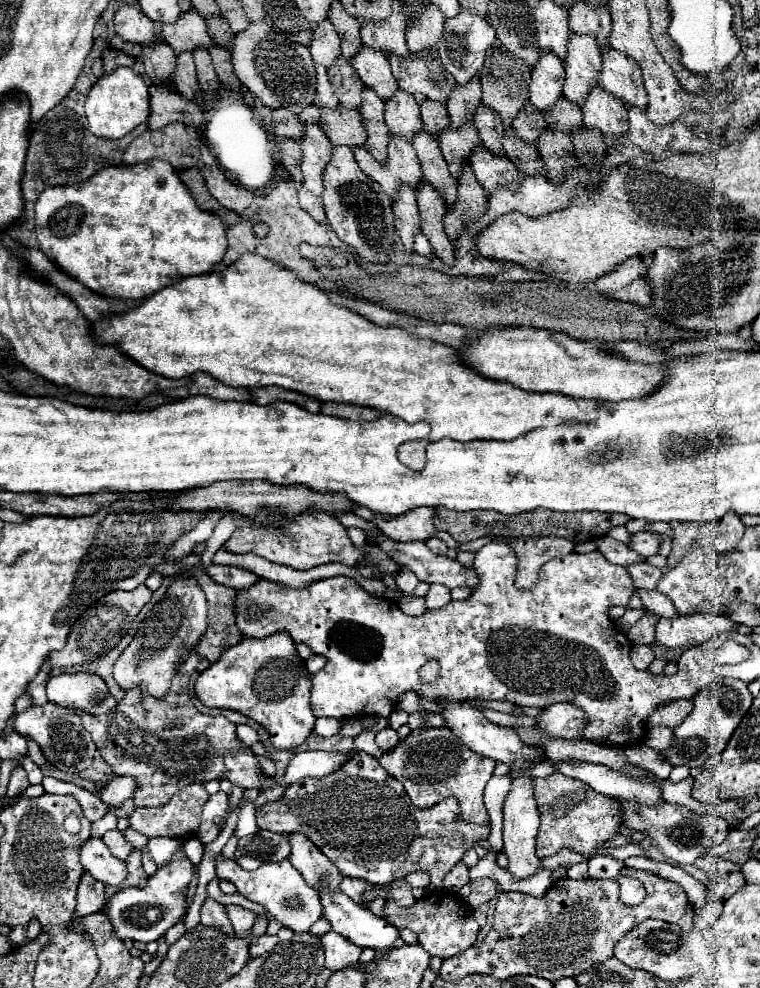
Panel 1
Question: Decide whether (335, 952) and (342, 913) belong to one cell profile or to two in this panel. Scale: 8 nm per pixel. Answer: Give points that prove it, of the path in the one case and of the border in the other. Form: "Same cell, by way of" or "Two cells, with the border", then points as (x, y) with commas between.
Two cells, with the border (331, 931), (337, 932), (339, 935), (342, 935), (344, 936), (344, 938), (350, 940), (350, 942), (356, 944), (356, 946), (363, 948)

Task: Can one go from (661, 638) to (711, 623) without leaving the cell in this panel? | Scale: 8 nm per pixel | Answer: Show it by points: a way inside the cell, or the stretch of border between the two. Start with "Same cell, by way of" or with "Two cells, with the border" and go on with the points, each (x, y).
Same cell, by way of (673, 635)

